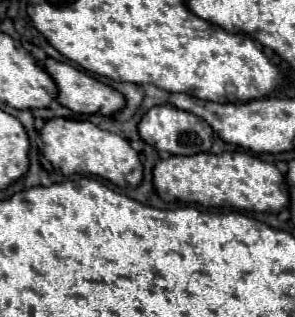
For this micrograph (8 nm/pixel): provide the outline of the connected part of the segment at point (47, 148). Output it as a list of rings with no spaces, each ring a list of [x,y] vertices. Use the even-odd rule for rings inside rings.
[[[50,118],[40,130],[42,154],[62,174],[94,174],[116,186],[138,186],[142,182],[142,164],[126,138],[100,130],[88,120]]]

